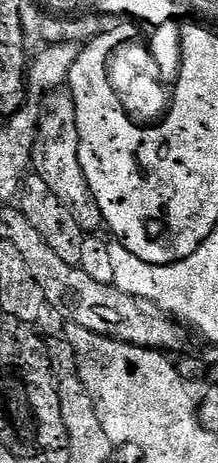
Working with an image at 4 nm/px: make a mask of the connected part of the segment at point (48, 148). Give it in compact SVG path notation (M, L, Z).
M56 88L50 91L46 98L47 103L42 103L41 106L35 151L31 154L34 173L46 184L47 189L54 192L60 207L67 211L70 221L74 222L80 231L98 231L95 229L104 225L103 213L81 168L75 98L67 88Z

